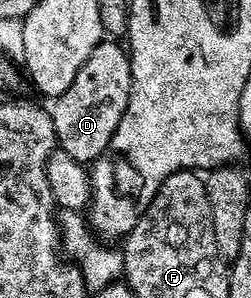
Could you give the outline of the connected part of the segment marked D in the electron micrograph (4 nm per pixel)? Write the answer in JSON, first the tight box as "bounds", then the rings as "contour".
{"bounds":[51,41,131,165],"contour":[[[102,41],[91,49],[91,55],[75,73],[75,81],[67,85],[62,95],[52,100],[51,114],[57,145],[75,161],[86,165],[92,164],[111,141],[131,93],[131,73],[129,72],[129,52],[117,41]]]}

